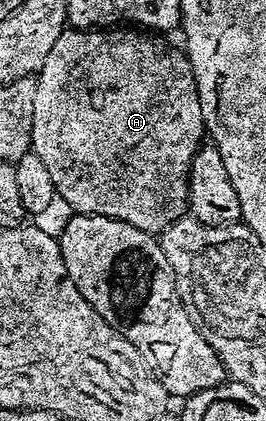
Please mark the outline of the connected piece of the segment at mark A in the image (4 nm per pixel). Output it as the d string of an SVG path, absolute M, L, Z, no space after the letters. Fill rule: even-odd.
M66 28L65 32L59 35L59 39L55 39L41 72L36 74L35 119L31 146L32 152L37 153L39 159L43 159L43 167L47 167L51 174L54 194L60 200L62 197L73 208L74 214L90 213L119 219L131 223L131 227L139 227L144 233L154 235L161 234L168 225L173 225L180 217L186 216L189 208L189 169L206 136L205 120L191 63L180 48L165 49L160 40L164 41L160 36L150 35L145 31L86 31Z

